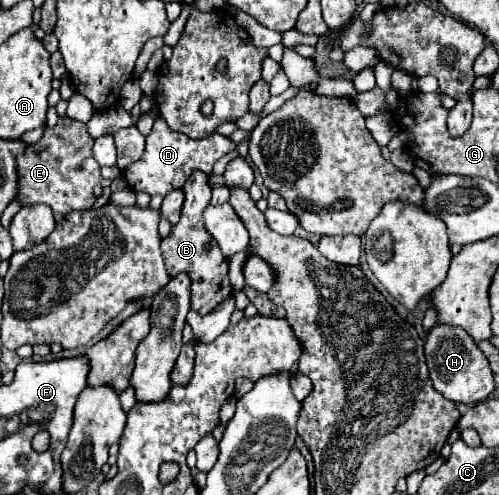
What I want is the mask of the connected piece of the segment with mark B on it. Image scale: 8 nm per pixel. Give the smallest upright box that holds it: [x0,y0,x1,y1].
[162,173,230,315]

